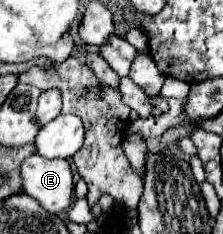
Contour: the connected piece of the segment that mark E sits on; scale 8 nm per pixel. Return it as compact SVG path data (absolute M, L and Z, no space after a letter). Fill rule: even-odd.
M39 154L27 158L21 166L23 192L37 198L41 206L59 214L73 202L73 172L67 160L49 160Z

